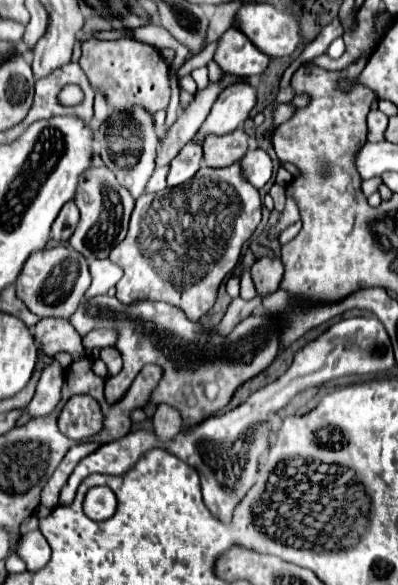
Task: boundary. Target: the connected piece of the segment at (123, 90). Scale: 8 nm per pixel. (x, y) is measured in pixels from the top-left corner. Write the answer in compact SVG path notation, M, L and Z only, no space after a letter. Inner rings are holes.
M89 39L83 45L81 69L89 77L93 89L101 89L109 99L109 105L117 113L131 113L131 105L143 105L149 113L157 113L169 105L171 85L169 85L169 65L161 53L135 39Z

